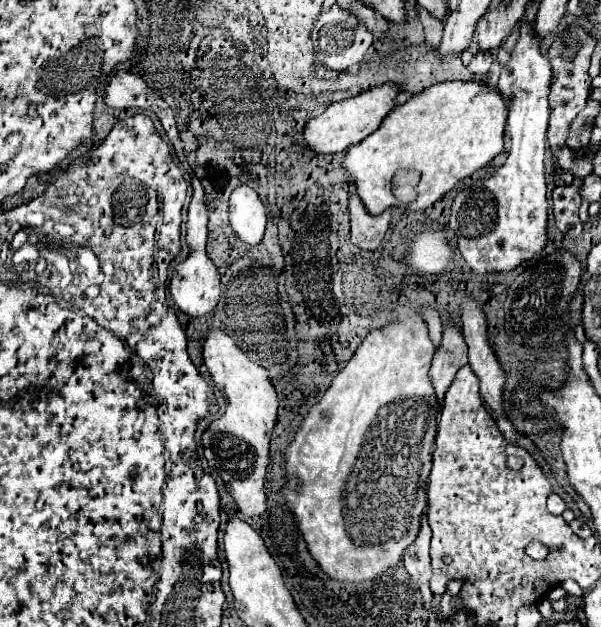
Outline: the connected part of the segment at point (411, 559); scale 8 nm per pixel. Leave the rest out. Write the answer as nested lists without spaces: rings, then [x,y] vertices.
[[[424,511],[420,533],[418,533],[416,541],[404,551],[404,567],[410,573],[410,577],[416,581],[416,585],[420,587],[424,607],[430,611],[432,609],[432,601],[434,601],[434,595],[432,595],[430,585],[428,585],[430,583],[430,577],[432,577],[428,545],[430,545],[430,527],[426,523],[426,511]]]

